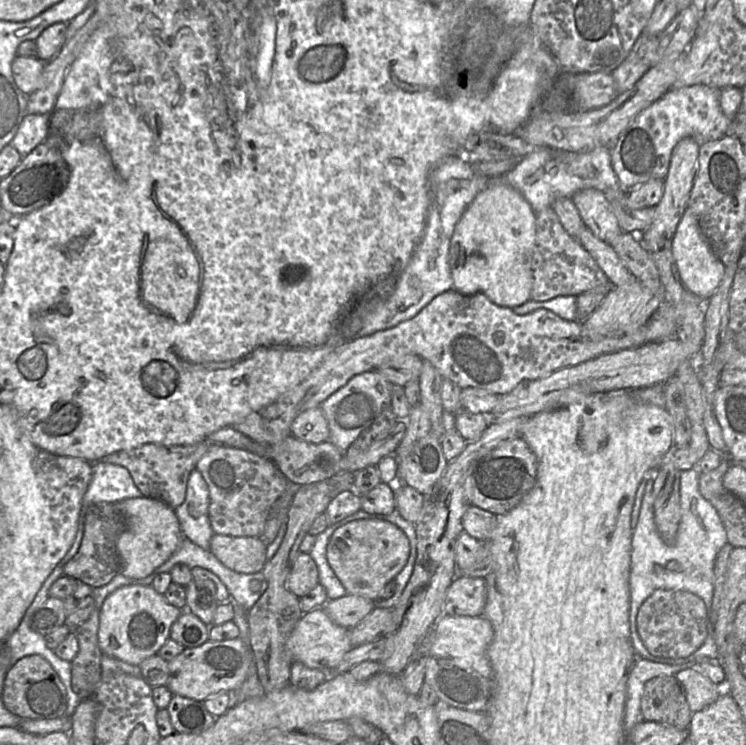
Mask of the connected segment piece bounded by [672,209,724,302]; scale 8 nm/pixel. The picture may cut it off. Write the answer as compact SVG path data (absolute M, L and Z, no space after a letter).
M686 209L672 239L672 253L681 283L687 291L707 302L716 291L723 276L724 265L714 254L702 233L695 214Z

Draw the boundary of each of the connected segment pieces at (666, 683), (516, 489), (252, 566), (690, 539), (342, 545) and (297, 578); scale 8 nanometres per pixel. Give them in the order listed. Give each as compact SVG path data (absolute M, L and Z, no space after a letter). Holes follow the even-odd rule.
M674 675L657 676L648 680L641 698L641 717L645 721L688 729L692 711L682 686Z
M522 437L504 440L470 466L464 484L467 499L471 505L496 516L505 514L517 506L534 487L537 471L537 458Z
M214 534L209 551L223 565L239 573L260 572L267 562L266 543L258 537Z
M693 468L681 471L680 477L680 512L681 519L674 546L667 546L660 538L654 521L654 479L647 481L638 524L632 536L630 563L630 632L637 630L637 614L642 603L656 590L685 590L700 597L708 613L708 635L704 643L686 658L662 658L659 662L670 665L696 664L704 657L717 657L715 643L716 613L711 604L714 591L714 562L718 552L728 542L724 525L714 506L707 501L699 490L699 474ZM654 566L663 567L663 572L656 574Z
M376 519L351 521L336 529L329 539L326 557L348 594L362 596L373 601L380 598L380 593L387 583L403 569L410 554L410 543L405 533L396 525Z
M299 552L290 570L287 587L301 598L319 584L319 571L309 553Z

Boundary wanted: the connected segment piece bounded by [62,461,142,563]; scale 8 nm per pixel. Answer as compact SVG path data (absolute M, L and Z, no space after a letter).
M105 461L93 464L92 478L82 500L76 536L62 562L70 561L79 550L84 535L87 508L90 504L117 503L127 498L138 497L142 497L142 493L127 468Z

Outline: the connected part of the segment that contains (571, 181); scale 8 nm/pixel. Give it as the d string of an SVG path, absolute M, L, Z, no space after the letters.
M538 147L501 177L522 194L535 213L548 206L553 207L559 198L572 198L580 190L594 188L604 192L621 188L612 168L610 148L607 147L597 147L587 152Z

